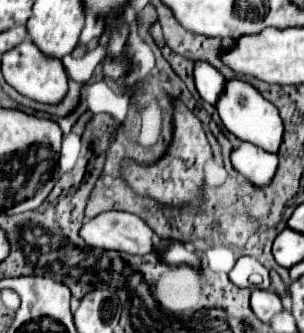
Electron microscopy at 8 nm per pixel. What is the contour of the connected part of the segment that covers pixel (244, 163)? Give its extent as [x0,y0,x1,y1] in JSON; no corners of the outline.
[230,143,278,185]

